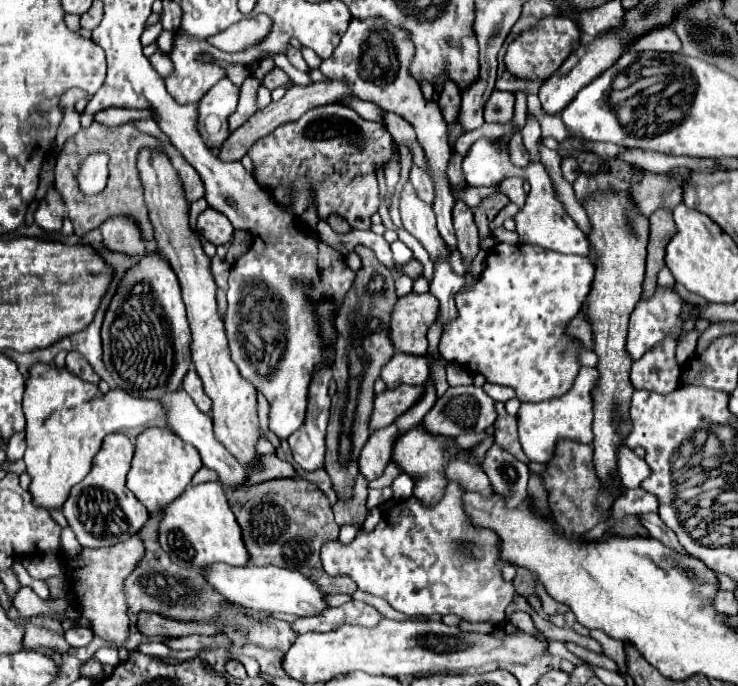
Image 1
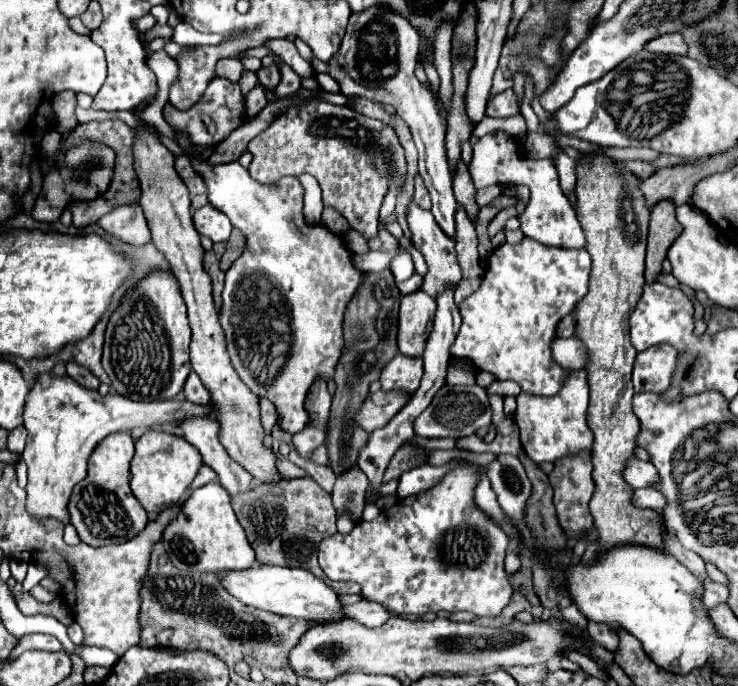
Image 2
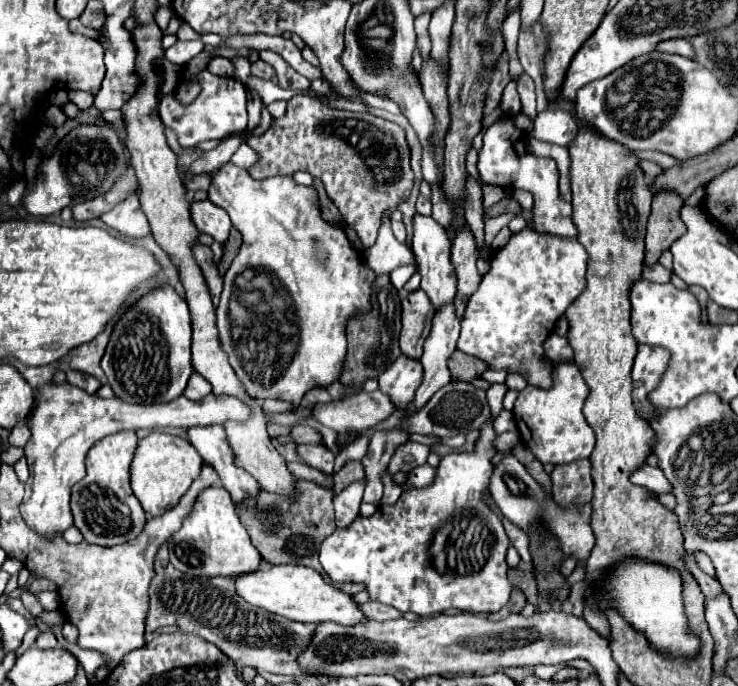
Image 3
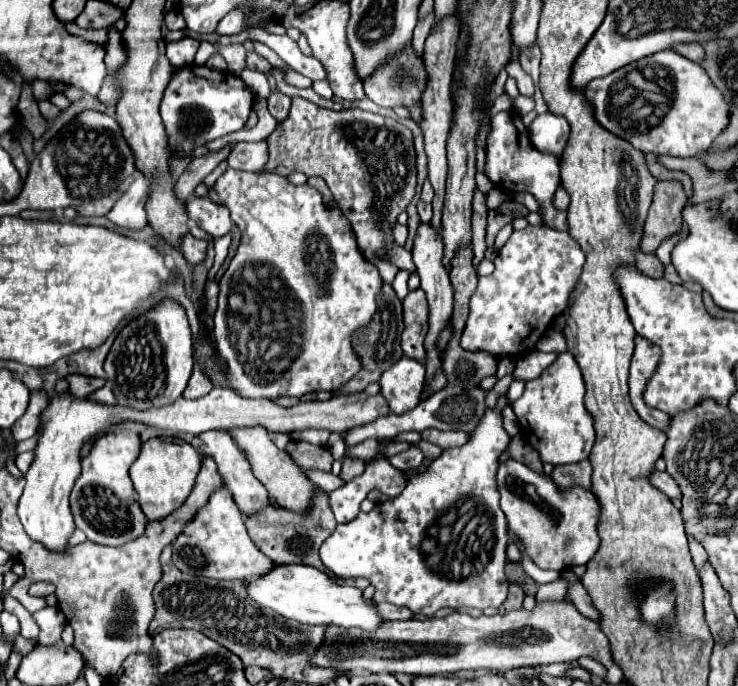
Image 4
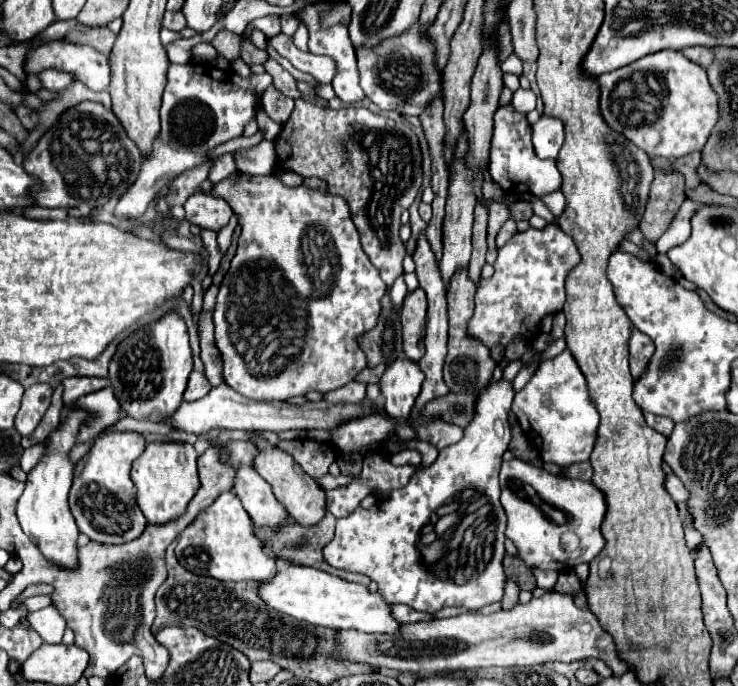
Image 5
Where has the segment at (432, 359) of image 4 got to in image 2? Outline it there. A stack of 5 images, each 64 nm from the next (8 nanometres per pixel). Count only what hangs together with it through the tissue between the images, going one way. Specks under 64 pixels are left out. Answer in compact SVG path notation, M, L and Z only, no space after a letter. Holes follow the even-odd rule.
M414 200L408 204L406 208L406 220L408 220L408 228L412 232L412 240L416 244L416 248L422 252L426 264L428 264L428 274L424 278L424 284L422 284L422 290L426 294L430 294L432 298L436 298L444 284L458 284L460 278L462 278L462 272L460 272L460 266L458 266L458 260L456 260L456 250L454 250L454 240L448 238L440 226L436 226L436 220L432 218L432 212L430 210L424 210L420 208Z

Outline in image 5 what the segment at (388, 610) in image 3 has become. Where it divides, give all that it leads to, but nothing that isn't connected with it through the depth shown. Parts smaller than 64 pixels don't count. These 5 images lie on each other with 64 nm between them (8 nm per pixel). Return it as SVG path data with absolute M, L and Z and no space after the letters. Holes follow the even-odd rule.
M390 604L390 606L392 606L392 614L396 614L396 620L402 622L402 624L406 624L406 622L420 622L420 620L432 620L430 614L416 612L410 606L404 606L404 604Z

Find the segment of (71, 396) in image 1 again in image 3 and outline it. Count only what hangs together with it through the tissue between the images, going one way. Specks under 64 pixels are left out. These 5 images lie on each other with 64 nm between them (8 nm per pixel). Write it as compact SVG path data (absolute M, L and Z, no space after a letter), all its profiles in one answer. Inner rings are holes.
M50 382L38 388L28 416L28 428L32 430L32 436L24 446L24 456L28 460L30 478L26 482L26 496L20 506L20 512L32 530L48 538L70 528L72 526L72 512L68 506L70 490L86 474L84 458L90 446L108 434L138 428L210 426L210 424L224 424L226 420L246 420L248 416L250 408L242 400L232 396L208 394L204 400L196 402L188 400L186 396L178 396L176 400L164 404L136 406L120 402L116 396L104 400L98 394L78 390L78 386L72 386L68 382L64 384Z

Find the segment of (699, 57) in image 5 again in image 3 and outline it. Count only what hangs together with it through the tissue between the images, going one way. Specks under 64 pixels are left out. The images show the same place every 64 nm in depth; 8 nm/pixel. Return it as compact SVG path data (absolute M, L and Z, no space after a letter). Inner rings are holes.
M670 38L668 42L660 42L660 46L656 46L656 50L686 56L686 58L694 58L694 48L686 38Z

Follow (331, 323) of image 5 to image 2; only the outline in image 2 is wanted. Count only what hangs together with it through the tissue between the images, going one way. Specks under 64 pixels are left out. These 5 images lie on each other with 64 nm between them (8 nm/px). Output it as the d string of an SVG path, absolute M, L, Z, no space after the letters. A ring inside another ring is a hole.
M174 128L174 134L176 134L178 146L180 146L180 148L188 154L188 158L192 160L194 170L204 178L204 182L206 182L206 186L208 186L208 202L210 202L214 208L218 208L220 212L224 212L224 214L230 218L232 226L240 230L240 232L246 236L246 248L244 248L244 252L242 252L242 256L232 264L232 268L226 272L226 286L224 286L224 292L222 292L224 304L222 304L222 312L220 312L220 324L222 324L222 328L224 328L224 332L226 332L226 342L228 342L228 352L230 352L230 358L232 358L232 366L234 366L234 370L238 372L238 376L248 384L248 388L250 388L254 394L264 396L264 398L268 398L270 402L274 402L274 406L276 406L276 410L278 410L278 426L280 426L280 430L284 430L284 432L288 432L288 434L296 434L296 432L300 432L309 422L308 413L304 409L304 396L306 396L308 388L312 386L312 382L314 382L318 376L322 376L322 378L326 378L326 380L334 376L334 368L336 368L336 364L338 364L340 350L342 350L342 344L344 344L344 340L342 340L342 328L340 328L342 316L344 316L346 304L350 302L352 294L354 294L356 288L360 286L364 274L358 272L358 270L352 266L352 262L350 262L350 256L352 256L352 254L350 254L350 250L344 246L344 242L342 242L340 236L332 234L328 228L324 228L324 226L320 226L320 224L318 224L318 226L308 226L308 224L304 222L304 216L302 216L302 196L304 196L304 188L300 186L298 178L286 176L286 178L282 178L282 180L278 182L278 186L260 184L260 182L252 180L250 174L248 174L248 170L244 170L238 162L230 162L230 166L212 166L206 158L200 156L200 152L196 150L196 144L192 144L190 138L188 138L182 130L176 130L176 128Z

